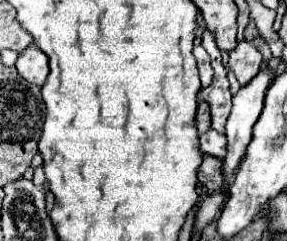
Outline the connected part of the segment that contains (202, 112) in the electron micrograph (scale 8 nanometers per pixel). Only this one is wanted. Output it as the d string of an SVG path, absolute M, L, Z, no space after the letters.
M201 101L199 109L197 109L197 129L199 129L199 133L205 133L209 127L211 127L209 105L205 105L205 101Z

